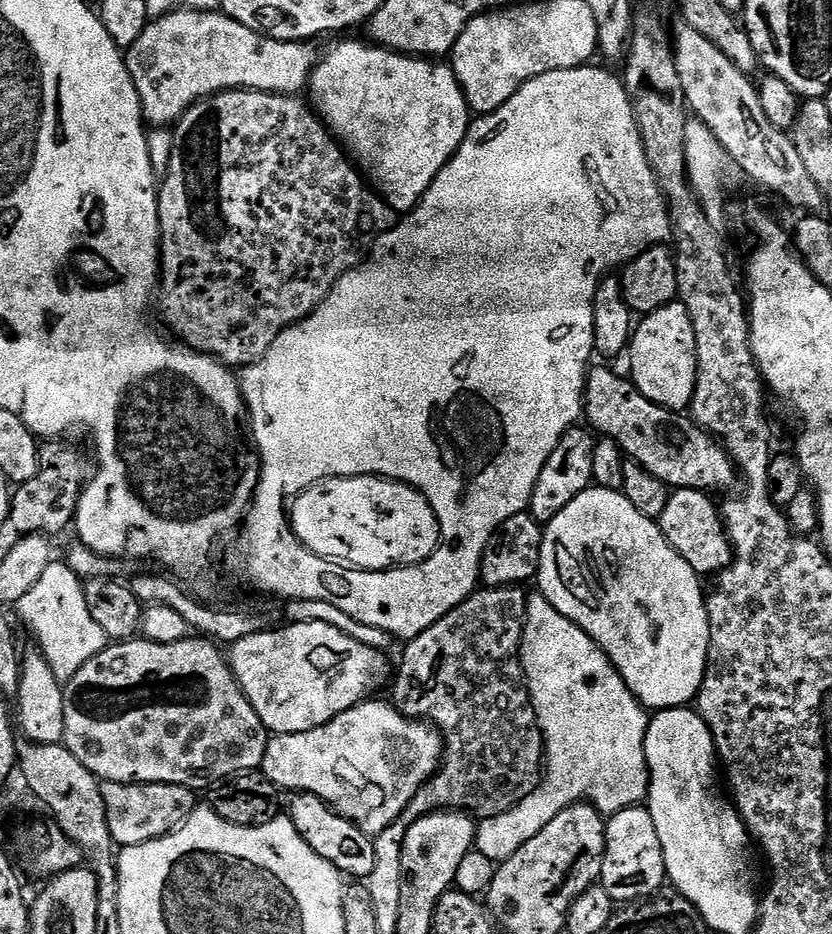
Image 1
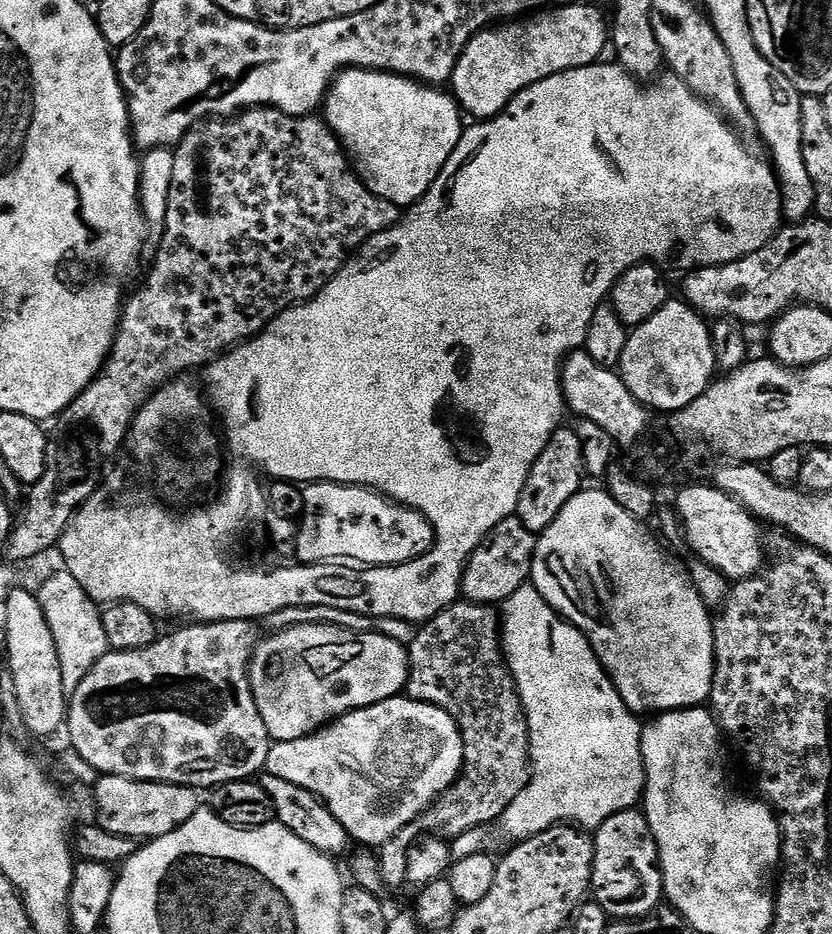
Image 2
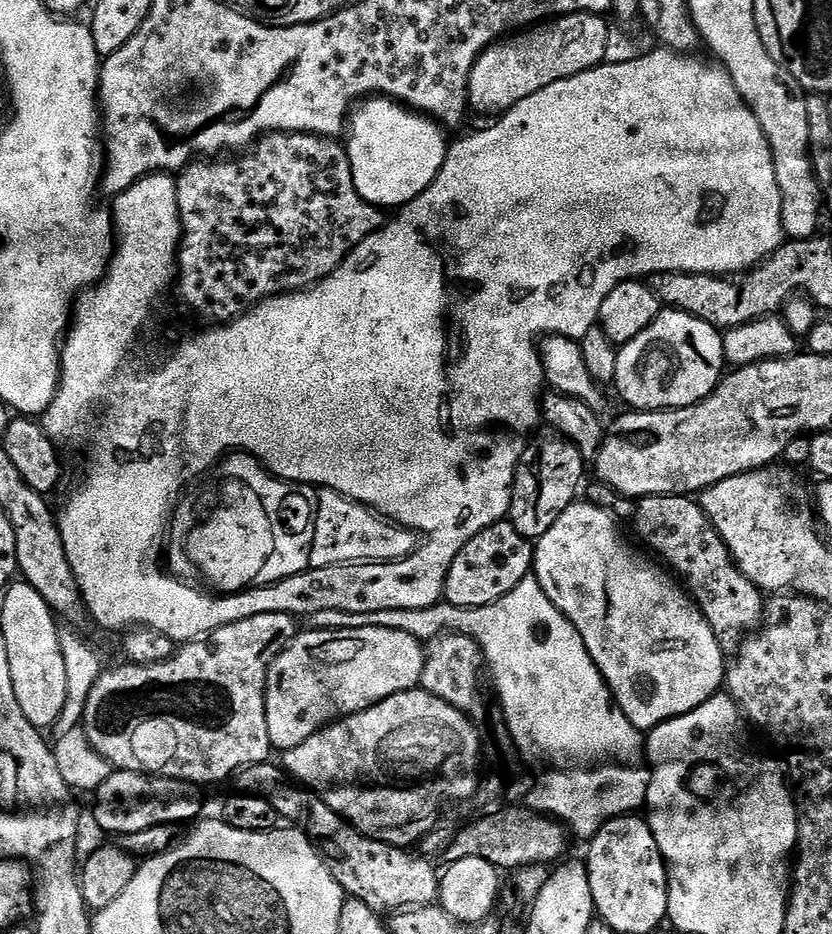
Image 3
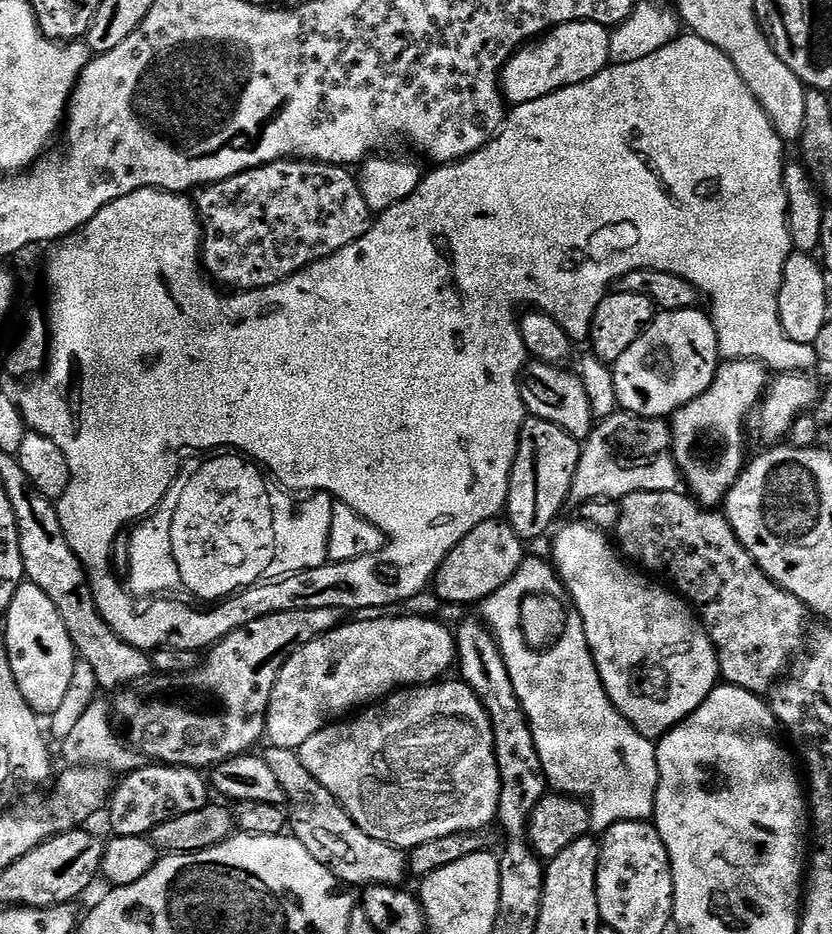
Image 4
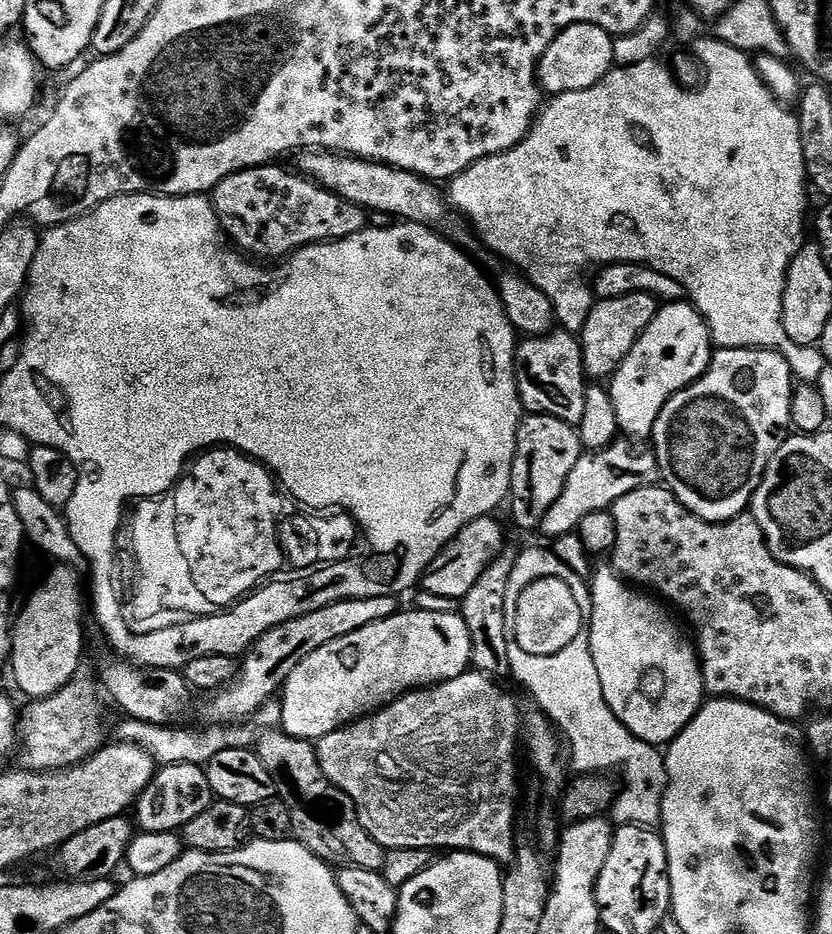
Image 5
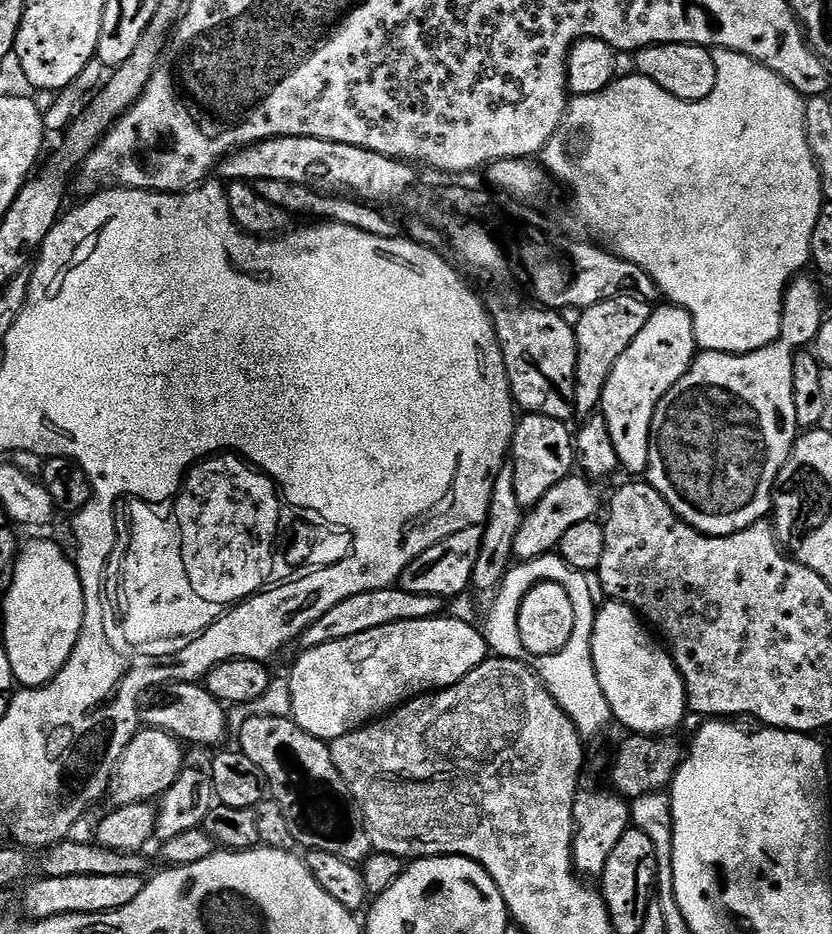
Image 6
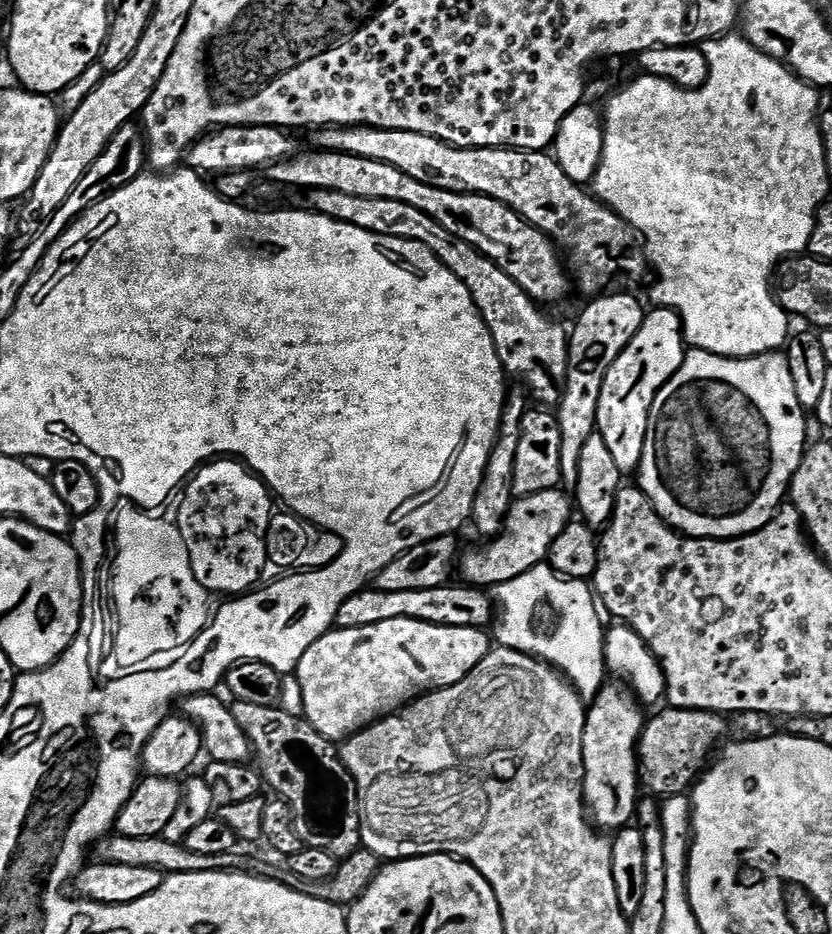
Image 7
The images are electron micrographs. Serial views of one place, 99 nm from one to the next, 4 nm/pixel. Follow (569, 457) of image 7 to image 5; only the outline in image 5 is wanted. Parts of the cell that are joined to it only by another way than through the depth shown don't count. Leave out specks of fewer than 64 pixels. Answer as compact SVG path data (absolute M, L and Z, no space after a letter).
M626 294L622 298L596 300L586 318L586 326L578 334L584 370L593 381L604 382L616 375L626 354L634 350L638 338L656 316L658 302L650 294Z

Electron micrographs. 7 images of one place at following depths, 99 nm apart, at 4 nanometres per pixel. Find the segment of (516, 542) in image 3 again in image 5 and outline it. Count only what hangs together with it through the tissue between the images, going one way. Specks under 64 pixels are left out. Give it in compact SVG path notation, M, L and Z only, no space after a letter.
M483 516L474 522L470 522L461 532L453 538L447 546L430 562L430 566L424 572L422 588L425 588L432 596L441 596L444 600L459 602L466 594L470 594L470 589L474 587L474 582L482 576L482 570L494 562L506 547L504 541L504 530L496 518Z

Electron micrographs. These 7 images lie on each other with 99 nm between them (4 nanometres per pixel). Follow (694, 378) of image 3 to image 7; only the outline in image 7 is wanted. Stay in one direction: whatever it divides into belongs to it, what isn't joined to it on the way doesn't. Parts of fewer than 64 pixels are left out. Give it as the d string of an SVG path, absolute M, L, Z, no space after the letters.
M653 307L645 315L630 346L618 354L614 366L610 366L606 373L606 382L602 382L602 398L598 398L596 430L610 449L621 474L635 473L639 469L654 398L682 366L685 351L684 328L679 313L673 309Z

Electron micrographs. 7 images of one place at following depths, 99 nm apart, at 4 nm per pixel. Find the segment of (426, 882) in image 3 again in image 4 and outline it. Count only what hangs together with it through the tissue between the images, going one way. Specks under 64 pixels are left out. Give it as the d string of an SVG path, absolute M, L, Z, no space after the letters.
M269 747L267 751L263 753L264 761L270 766L274 778L278 778L278 786L282 786L284 799L290 809L291 835L302 842L302 846L306 846L306 850L310 850L318 862L322 862L345 885L400 886L405 883L404 876L409 875L407 855L399 848L367 836L336 801L334 794L330 794L330 790L326 790L326 786L322 786L318 778L306 770L306 766L302 766L297 749Z

